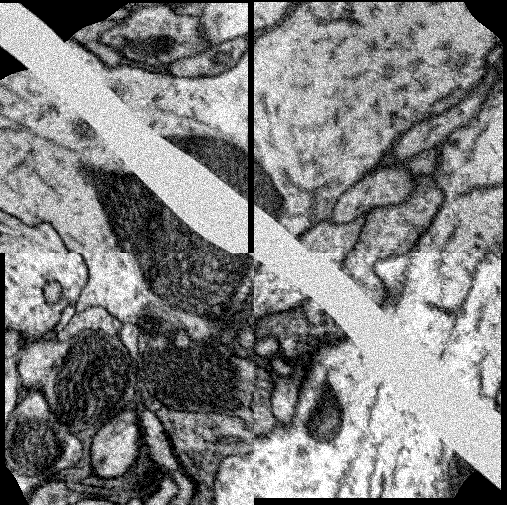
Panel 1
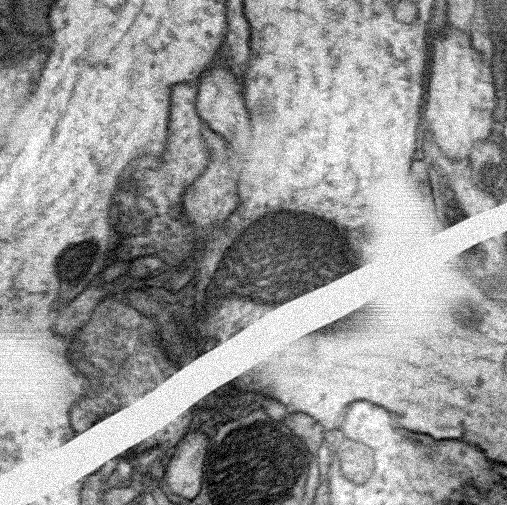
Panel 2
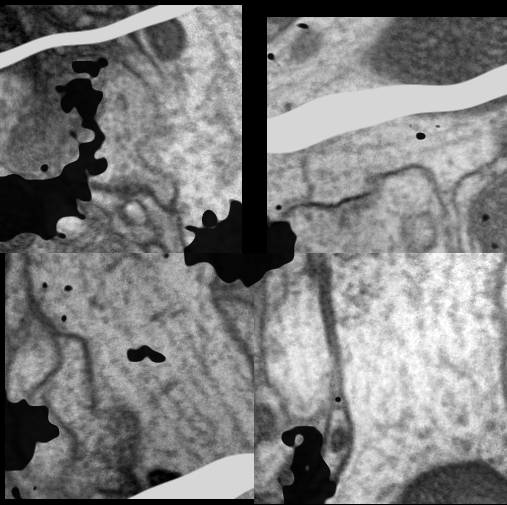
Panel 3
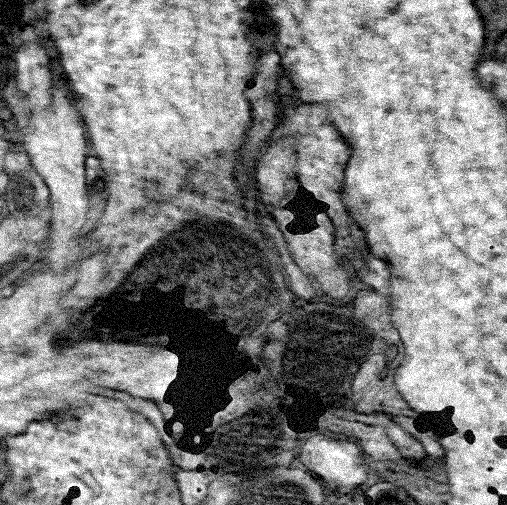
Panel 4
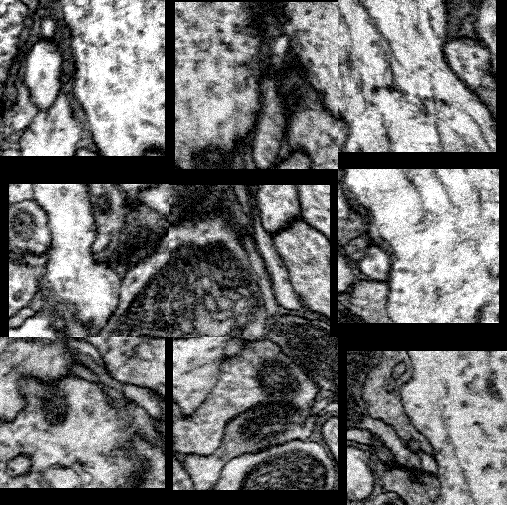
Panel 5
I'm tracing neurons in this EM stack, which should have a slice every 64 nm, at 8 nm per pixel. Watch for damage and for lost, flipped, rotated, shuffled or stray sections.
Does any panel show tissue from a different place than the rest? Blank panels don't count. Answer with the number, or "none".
none

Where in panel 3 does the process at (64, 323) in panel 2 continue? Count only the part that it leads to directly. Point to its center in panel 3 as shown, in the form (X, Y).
(139, 62)

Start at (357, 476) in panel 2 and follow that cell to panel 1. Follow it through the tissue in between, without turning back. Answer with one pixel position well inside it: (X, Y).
(52, 292)

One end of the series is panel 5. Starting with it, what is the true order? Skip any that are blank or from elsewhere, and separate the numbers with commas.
5, 4, 1, 3, 2

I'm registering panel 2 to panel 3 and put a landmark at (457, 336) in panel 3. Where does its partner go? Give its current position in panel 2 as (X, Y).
(293, 98)

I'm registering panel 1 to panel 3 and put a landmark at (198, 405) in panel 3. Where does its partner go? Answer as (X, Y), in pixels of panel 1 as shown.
(449, 350)

